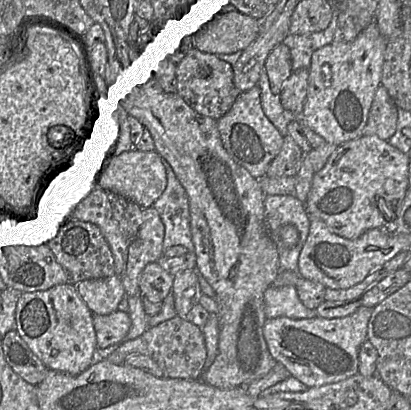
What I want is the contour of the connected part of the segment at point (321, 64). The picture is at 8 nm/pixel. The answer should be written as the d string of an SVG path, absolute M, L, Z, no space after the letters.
M372 21L353 40L331 42L313 52L306 99L300 115L326 143L339 147L362 135L376 89L381 85L385 48L386 38Z

